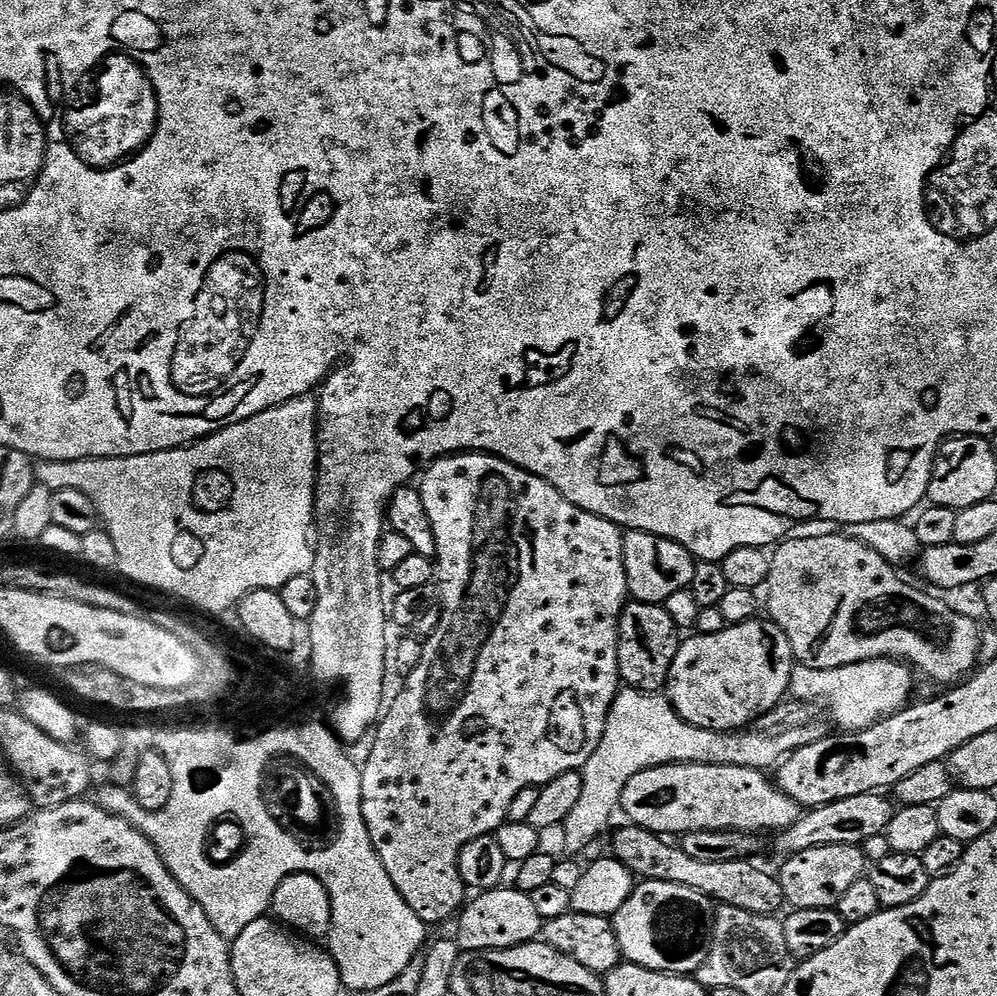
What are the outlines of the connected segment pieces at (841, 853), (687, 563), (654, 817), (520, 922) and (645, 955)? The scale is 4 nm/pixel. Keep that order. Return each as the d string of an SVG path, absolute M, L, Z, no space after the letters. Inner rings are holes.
M854 844L818 845L787 857L782 864L778 879L784 899L793 909L836 908L842 902L842 894L846 894L846 890L850 890L866 872L863 847Z
M631 530L624 532L624 561L631 599L642 604L663 604L670 598L670 594L691 588L698 563L686 546L670 538Z
M663 764L642 774L634 774L626 782L626 790L620 795L620 808L628 815L627 819L657 834L677 832L764 832L779 833L800 820L802 809L794 798L790 798L780 789L779 783L767 780L759 768L746 766L726 766L725 764Z
M501 886L479 893L475 898L477 900L467 901L466 907L458 916L458 943L465 953L475 954L493 948L513 948L535 941L541 935L542 919L529 893L522 892L515 886Z
M645 880L637 883L632 889L632 897L622 902L616 915L611 917L621 957L627 963L637 964L646 970L655 972L669 972L675 976L692 976L699 973L712 949L714 931L712 908L714 909L714 901L698 890L690 890L690 886L678 886L674 882L662 882L661 880Z

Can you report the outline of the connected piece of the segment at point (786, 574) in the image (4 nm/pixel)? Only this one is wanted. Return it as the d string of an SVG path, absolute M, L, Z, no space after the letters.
M847 534L792 539L785 539L772 557L766 610L768 606L767 615L772 623L790 638L792 655L799 663L808 668L837 668L874 658L895 658L907 662L913 669L921 668L932 680L952 680L948 682L967 677L981 663L979 622L964 612L948 612L946 601L900 580L892 569L895 567L876 547L866 546Z

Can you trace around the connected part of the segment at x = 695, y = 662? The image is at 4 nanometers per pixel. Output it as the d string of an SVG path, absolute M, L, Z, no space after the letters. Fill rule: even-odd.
M738 624L724 628L718 634L692 634L683 641L678 650L678 658L670 672L666 685L666 695L676 708L676 713L688 724L693 724L715 732L730 732L743 729L751 722L759 721L789 695L787 686L768 684L768 672L762 662L754 662L750 656L750 642L746 638L738 638Z

